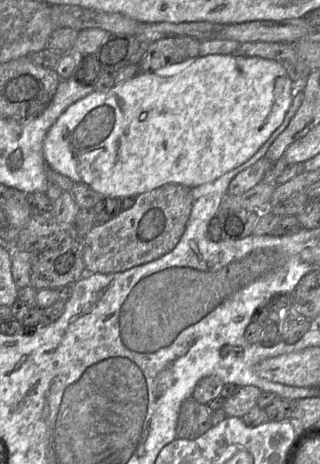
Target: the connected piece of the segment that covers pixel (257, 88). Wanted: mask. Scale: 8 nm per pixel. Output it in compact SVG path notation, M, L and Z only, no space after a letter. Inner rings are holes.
M213 54L208 56L199 56L195 59L190 59L183 61L181 63L177 63L176 66L182 66L182 64L186 64L187 67L183 71L173 74L168 77L159 76L156 73L141 73L133 79L125 81L120 84L116 84L111 90L106 92L95 91L83 99L78 100L77 102L70 105L57 119L54 125L48 131L46 138L43 143L43 155L47 166L52 169L53 171L62 174L64 176L69 177L74 183L83 183L88 185L94 191L100 193L103 196L113 197L118 199L123 199L129 196L139 196L145 192L149 192L154 190L158 187L161 187L166 184L180 184L184 186L188 186L190 188L195 188L197 186L210 183L224 175L225 173L237 168L238 166L242 165L246 161L248 161L259 149L260 147L269 139L272 133L283 123L285 115L291 106L294 97L294 82L289 77L287 70L283 65L274 61L268 60L260 57L248 57L242 56L239 54Z

